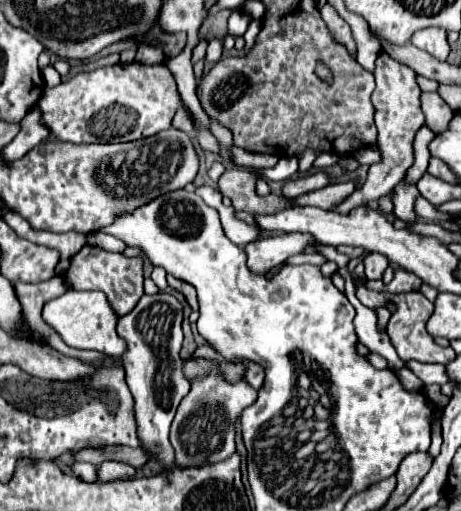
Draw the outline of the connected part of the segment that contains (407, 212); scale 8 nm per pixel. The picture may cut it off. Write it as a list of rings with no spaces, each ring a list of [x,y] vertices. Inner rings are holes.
[[[398,184],[396,188],[394,188],[394,214],[398,216],[398,218],[402,218],[406,224],[414,224],[416,220],[418,220],[418,214],[416,214],[416,210],[414,210],[414,202],[416,202],[416,198],[418,198],[420,194],[418,194],[418,188],[414,186],[414,184]]]

